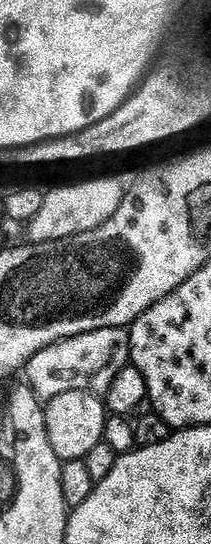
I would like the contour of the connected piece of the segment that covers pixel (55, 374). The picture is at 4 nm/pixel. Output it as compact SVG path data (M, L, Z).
M107 327L90 333L82 333L73 339L63 339L42 349L29 363L27 386L36 390L36 395L45 401L71 391L107 393L114 377L129 366L132 358L132 340L122 327Z

